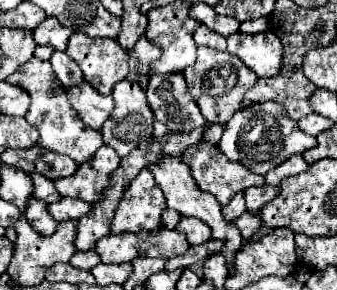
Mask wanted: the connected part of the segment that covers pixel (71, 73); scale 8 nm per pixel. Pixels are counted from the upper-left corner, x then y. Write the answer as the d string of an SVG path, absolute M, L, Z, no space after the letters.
M54 52L50 58L52 70L56 74L56 78L62 82L62 86L74 86L76 82L82 82L84 76L78 70L78 64L66 54L66 52Z

